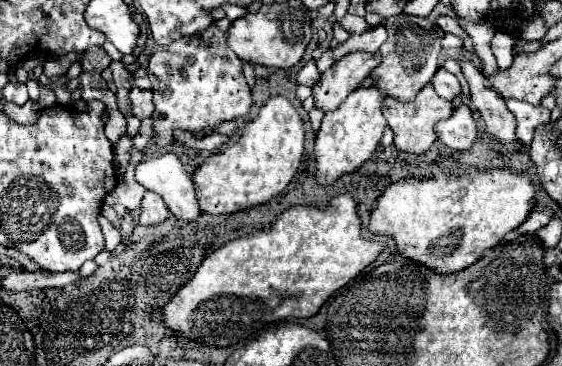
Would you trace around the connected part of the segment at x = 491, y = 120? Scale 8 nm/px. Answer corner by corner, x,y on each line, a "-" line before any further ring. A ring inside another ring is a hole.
460,57
458,65
462,67
462,75
466,77
466,81
470,85
472,107
482,113
488,131
496,139
504,141
510,149
518,149
516,135
514,135
514,117
506,109
504,99
496,91
486,87
486,83
484,83
486,77
472,61
468,61
466,57

